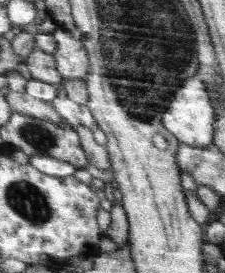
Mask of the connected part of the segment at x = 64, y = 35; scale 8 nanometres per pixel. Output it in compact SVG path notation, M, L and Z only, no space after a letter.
M50 28L56 41L56 70L63 79L84 79L89 73L89 58L83 44L75 40L68 30Z

